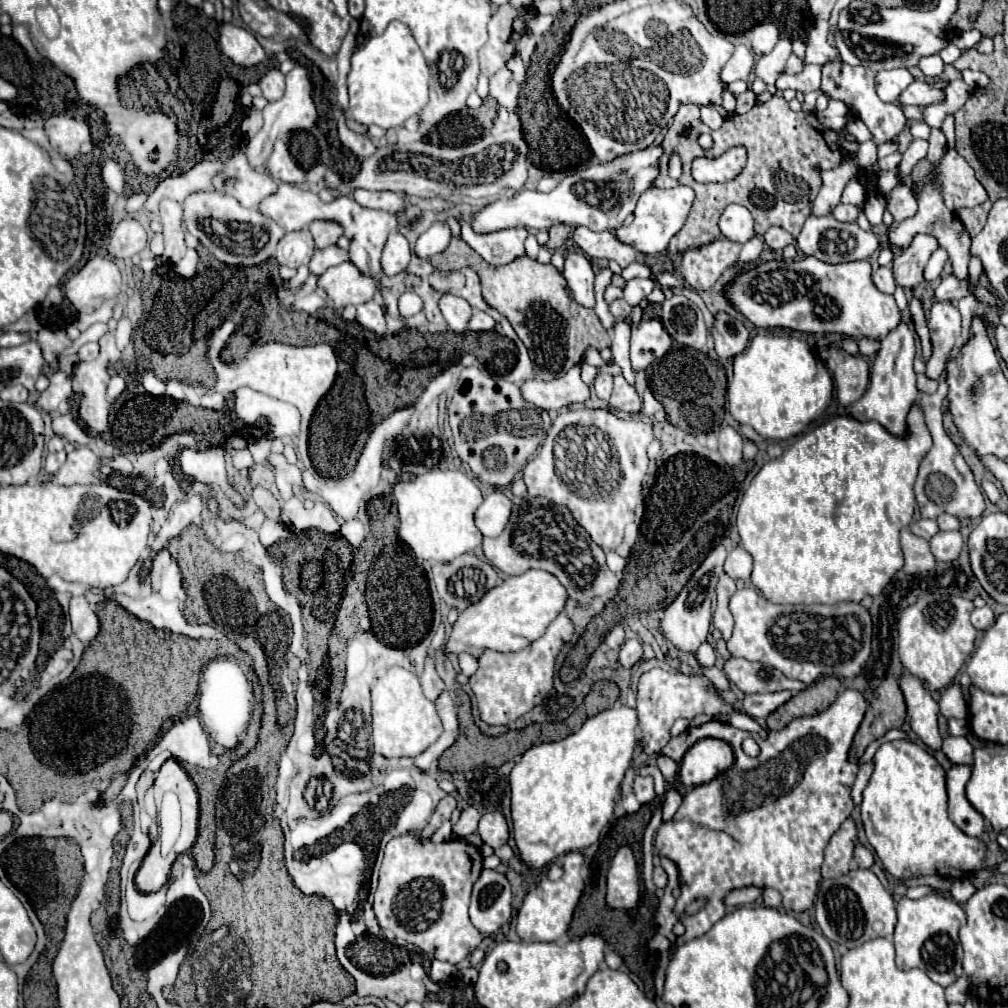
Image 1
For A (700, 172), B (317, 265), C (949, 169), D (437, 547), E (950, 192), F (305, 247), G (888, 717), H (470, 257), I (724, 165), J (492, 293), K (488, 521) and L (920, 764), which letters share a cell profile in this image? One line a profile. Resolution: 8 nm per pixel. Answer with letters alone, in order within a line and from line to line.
A I
B
C E
D
F
G
H J
K
L

